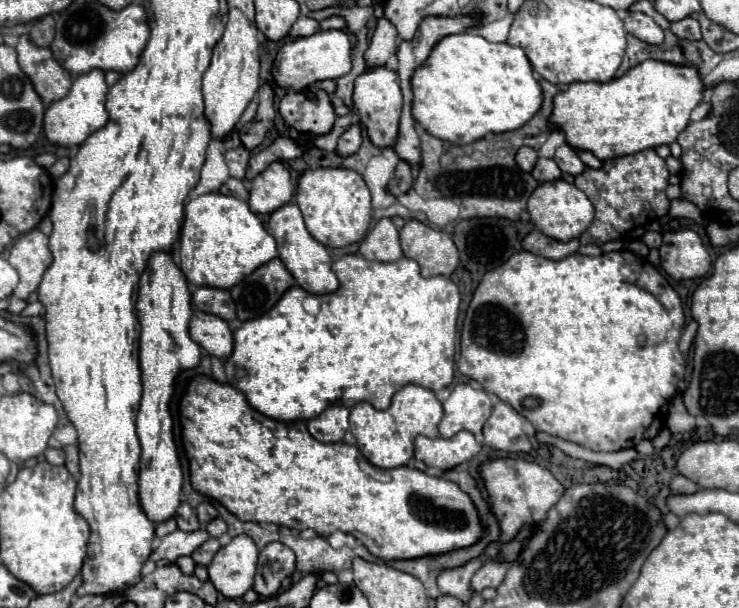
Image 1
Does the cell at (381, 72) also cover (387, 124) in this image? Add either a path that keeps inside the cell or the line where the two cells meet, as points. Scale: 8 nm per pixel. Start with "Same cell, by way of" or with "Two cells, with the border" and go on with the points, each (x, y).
Same cell, by way of (389, 101)

